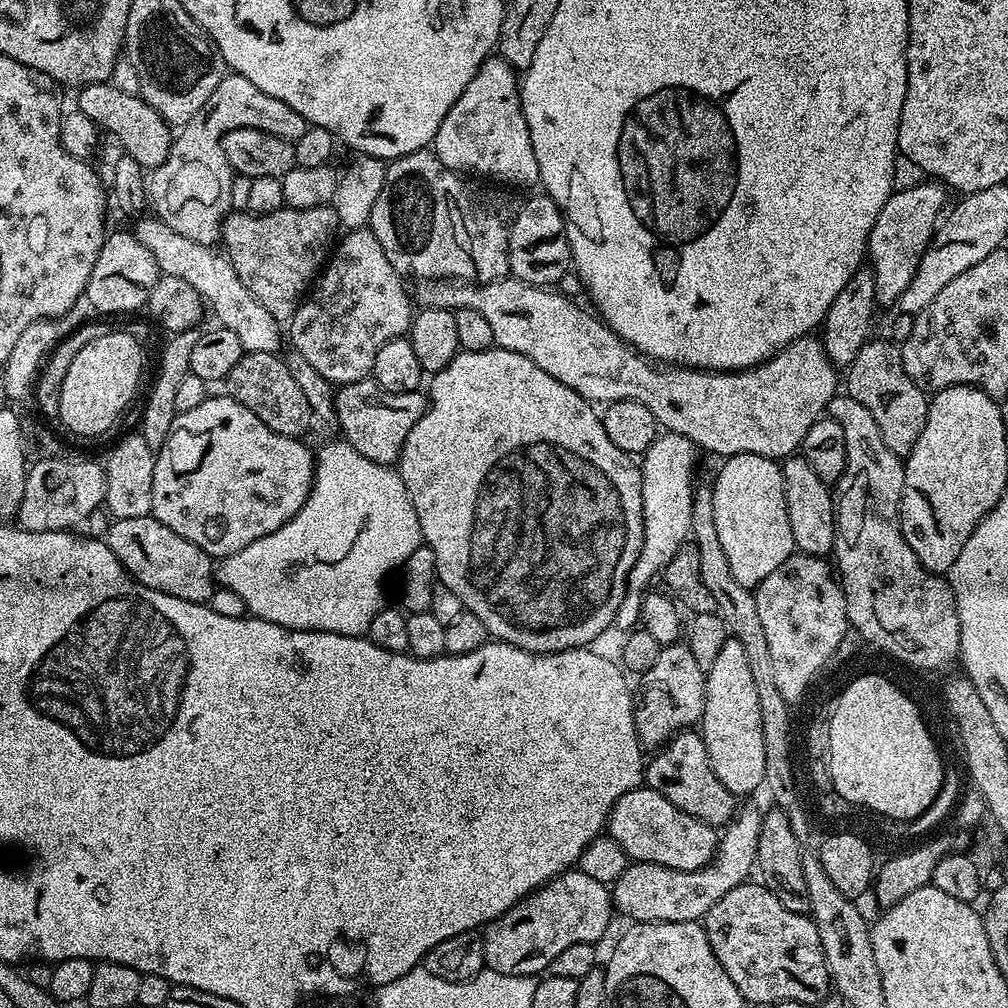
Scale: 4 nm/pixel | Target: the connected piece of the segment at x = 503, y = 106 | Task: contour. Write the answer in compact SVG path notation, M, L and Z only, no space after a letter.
M493 54L487 60L482 62L482 66L478 70L478 74L474 74L474 78L470 78L470 86L466 86L466 90L462 90L462 98L458 98L458 102L454 102L454 106L450 106L450 114L446 114L446 118L442 118L442 126L438 126L438 134L434 141L434 151L446 167L457 174L467 174L472 178L480 178L476 176L489 176L489 181L504 184L517 184L518 187L524 188L527 184L536 184L540 179L538 174L538 158L534 158L534 146L530 142L530 130L526 126L526 114L522 110L522 102L520 101L520 93L522 91L521 81L518 79L517 69L514 69L499 55Z

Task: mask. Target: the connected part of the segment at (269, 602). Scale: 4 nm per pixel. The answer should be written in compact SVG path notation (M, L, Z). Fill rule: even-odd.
M370 458L360 460L360 476L352 476L352 468L336 468L336 476L314 476L314 486L298 514L284 527L274 530L274 534L266 534L250 546L238 550L234 554L223 557L218 564L218 580L223 587L234 590L234 594L242 597L246 602L248 612L257 620L274 622L283 628L290 630L302 630L303 632L333 632L334 634L346 634L347 636L364 636L367 633L370 622L374 622L374 614L385 607L384 579L392 571L403 569L404 560L410 558L408 553L408 540L422 540L418 514L412 511L412 500L400 500L400 488L404 483L398 479L395 467L378 462L370 462Z

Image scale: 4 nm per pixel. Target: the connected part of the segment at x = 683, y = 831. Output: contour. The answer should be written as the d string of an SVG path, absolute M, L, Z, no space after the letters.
M638 786L614 802L606 832L626 853L629 861L657 864L679 872L693 872L711 864L718 843L717 829L678 810L662 798L662 794L647 786Z

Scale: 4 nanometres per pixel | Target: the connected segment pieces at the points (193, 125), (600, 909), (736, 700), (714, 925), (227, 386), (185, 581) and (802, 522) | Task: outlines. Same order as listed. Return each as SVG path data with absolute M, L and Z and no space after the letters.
M226 74L222 82L214 86L214 94L202 102L202 110L198 110L198 114L194 114L194 118L190 118L175 133L170 154L166 154L166 162L147 173L146 200L150 208L153 208L151 211L157 219L183 237L215 245L222 236L224 217L229 215L233 207L234 173L226 158L226 150L222 150L225 134L239 128L260 128L263 132L290 134L295 141L306 134L309 126L308 120L302 118L298 110L258 90L250 78Z
M569 870L555 876L548 884L543 884L536 891L520 900L506 914L502 914L497 920L483 925L482 939L484 941L484 962L491 971L498 974L510 974L511 976L534 976L548 972L550 962L566 950L571 944L595 945L596 940L604 936L608 923L614 917L614 905L609 885L598 882L598 878L590 878L585 872Z
M729 638L722 646L714 666L706 669L704 689L706 706L702 717L702 735L706 742L706 754L710 758L710 766L714 774L718 774L718 782L722 782L726 790L730 790L737 798L743 798L764 784L766 746L762 746L762 714L758 706L758 689L754 686L754 674L750 674L750 666L746 663L746 650L737 640Z
M742 883L730 894L718 898L704 915L704 933L718 962L722 962L726 974L730 974L730 982L738 986L749 1005L775 1005L789 1000L815 1006L830 995L818 926L811 915L786 910L763 883L752 883Z
M245 352L242 358L238 358L234 370L230 370L230 374L223 380L222 388L227 396L242 402L250 414L262 418L270 430L283 436L303 437L303 432L314 424L310 402L306 402L301 387L294 382L285 361L275 352Z
M155 516L113 519L106 543L118 562L136 581L150 590L182 598L182 602L207 604L214 587L214 560L194 542L174 534L170 526L162 526Z
M793 454L783 461L784 470L784 497L786 510L790 518L790 530L796 543L796 548L806 556L827 557L835 549L836 508L832 505L832 496L829 485L814 474L810 462L802 454Z

